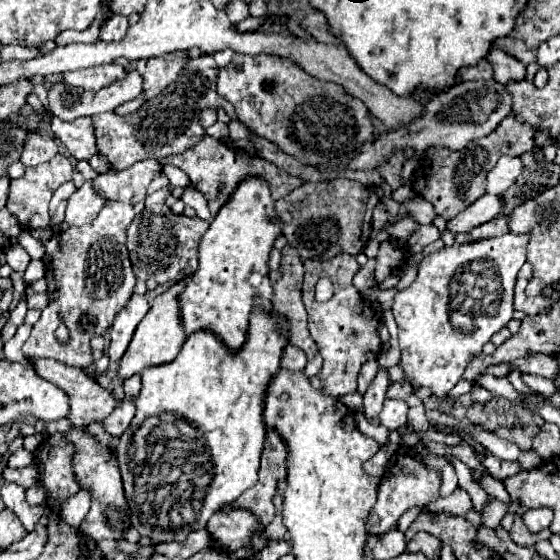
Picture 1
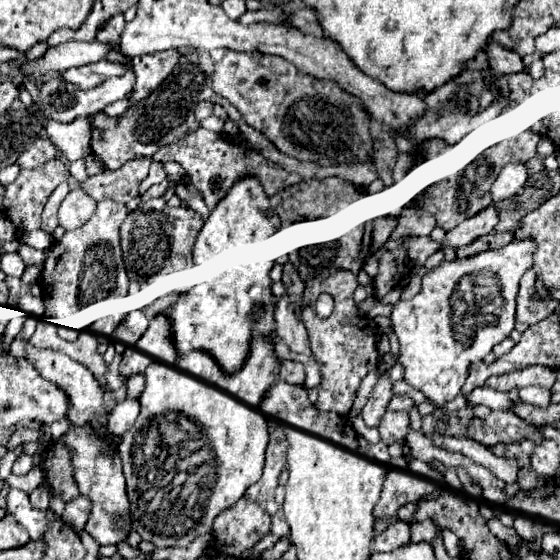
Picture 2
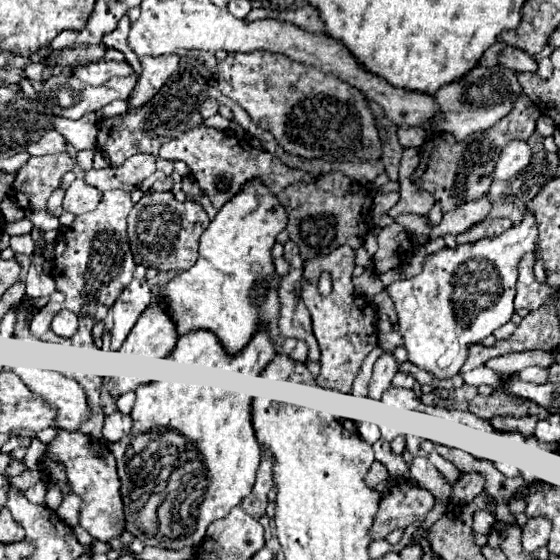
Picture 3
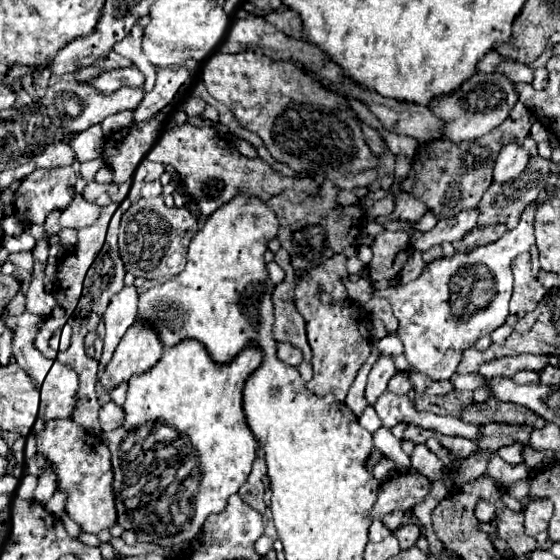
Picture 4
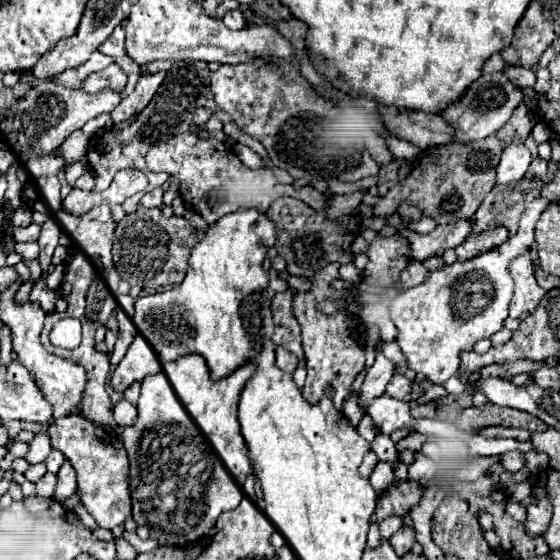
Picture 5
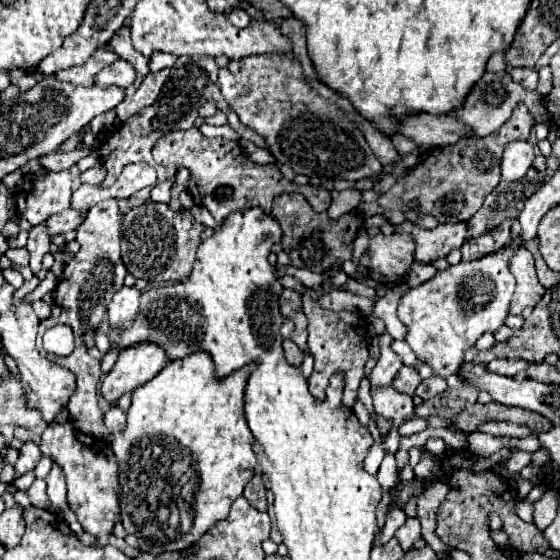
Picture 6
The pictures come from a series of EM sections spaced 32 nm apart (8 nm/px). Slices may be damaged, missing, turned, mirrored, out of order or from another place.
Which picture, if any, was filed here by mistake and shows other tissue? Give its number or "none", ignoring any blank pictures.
none

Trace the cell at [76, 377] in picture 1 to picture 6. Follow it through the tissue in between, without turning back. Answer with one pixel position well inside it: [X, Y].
[48, 386]

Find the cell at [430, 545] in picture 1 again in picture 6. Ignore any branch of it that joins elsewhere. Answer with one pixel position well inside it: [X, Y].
[410, 532]

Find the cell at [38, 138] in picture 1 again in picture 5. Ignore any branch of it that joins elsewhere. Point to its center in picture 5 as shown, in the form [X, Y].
[49, 165]

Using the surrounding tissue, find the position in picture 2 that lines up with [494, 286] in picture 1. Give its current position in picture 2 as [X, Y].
[496, 296]

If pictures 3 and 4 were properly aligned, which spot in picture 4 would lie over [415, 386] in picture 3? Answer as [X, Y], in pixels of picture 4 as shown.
[410, 393]

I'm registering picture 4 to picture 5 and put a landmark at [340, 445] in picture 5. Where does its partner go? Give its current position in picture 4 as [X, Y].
[344, 437]

